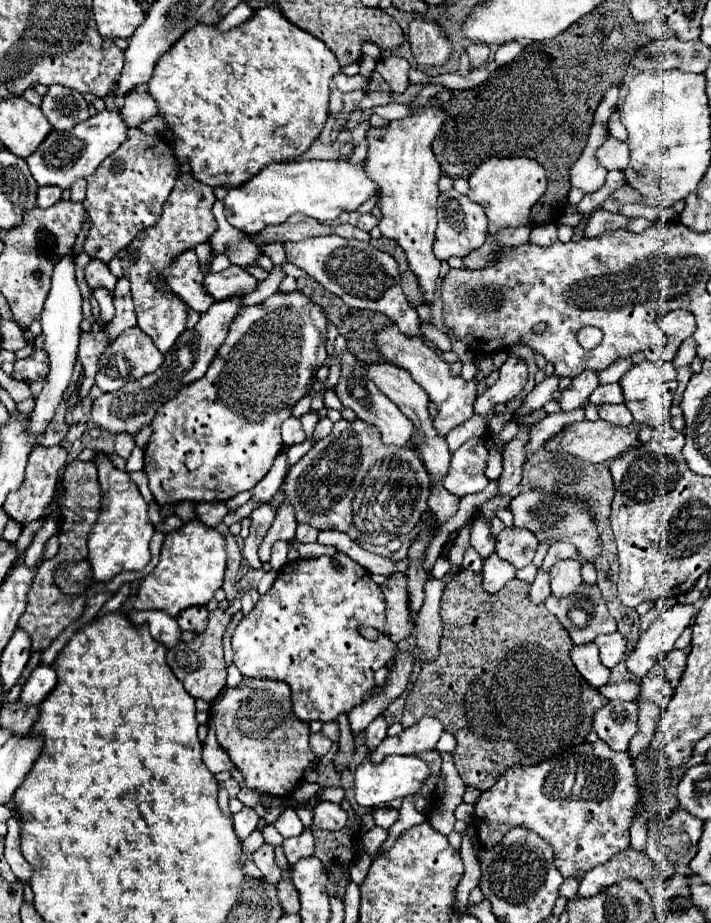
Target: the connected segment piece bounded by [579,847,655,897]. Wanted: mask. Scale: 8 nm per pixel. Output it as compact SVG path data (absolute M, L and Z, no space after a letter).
M627 847L619 855L613 855L607 863L597 865L585 873L579 885L579 897L593 897L601 889L623 879L637 879L641 883L655 879L655 863L643 851Z

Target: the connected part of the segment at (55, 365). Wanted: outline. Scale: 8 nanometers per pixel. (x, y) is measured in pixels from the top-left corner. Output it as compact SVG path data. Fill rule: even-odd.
M65 255L65 259L61 259L53 271L51 277L51 291L49 297L45 301L43 313L41 313L41 327L43 327L43 337L45 337L45 351L49 353L49 361L51 361L51 371L47 375L47 383L43 385L41 393L37 395L37 403L35 403L35 411L31 417L31 431L37 435L45 433L47 423L53 419L53 411L57 411L61 397L71 381L73 375L73 363L77 357L77 345L79 345L79 325L81 325L83 313L81 313L81 291L77 287L77 279L75 279L75 261L71 255Z

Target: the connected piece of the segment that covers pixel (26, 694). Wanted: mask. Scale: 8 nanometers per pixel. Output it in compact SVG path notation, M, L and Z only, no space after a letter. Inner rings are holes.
M39 665L27 679L23 693L19 701L25 701L29 705L39 705L55 687L57 683L57 673L51 665Z

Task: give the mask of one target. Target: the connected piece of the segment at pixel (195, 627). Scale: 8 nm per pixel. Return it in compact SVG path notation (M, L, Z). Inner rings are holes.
M189 607L185 611L181 611L181 615L177 615L177 625L183 631L193 631L193 633L201 633L207 627L207 609L205 607Z

